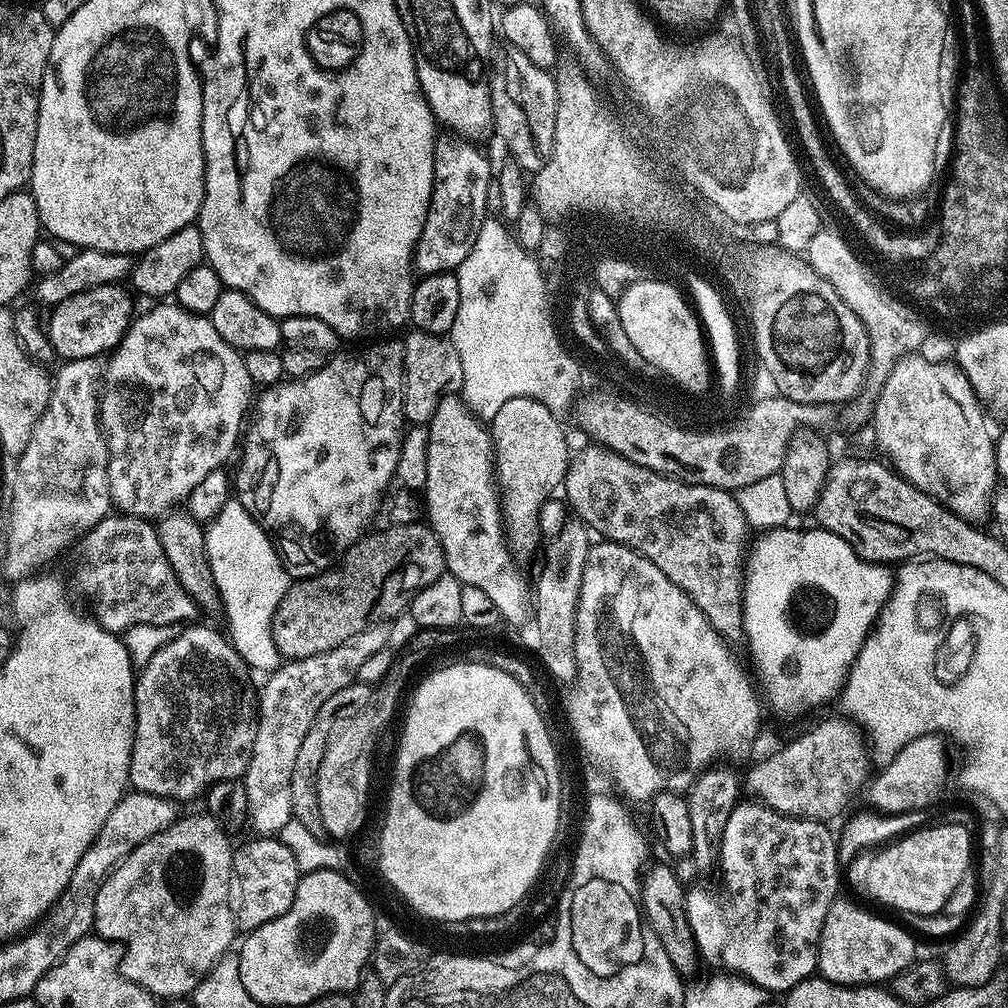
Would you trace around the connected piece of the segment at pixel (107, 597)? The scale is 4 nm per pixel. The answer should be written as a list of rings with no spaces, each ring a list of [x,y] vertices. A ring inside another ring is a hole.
[[[109,514],[88,529],[84,539],[80,586],[96,599],[95,619],[108,632],[123,634],[136,624],[184,626],[197,619],[197,604],[182,588],[170,562],[166,560],[151,519]]]

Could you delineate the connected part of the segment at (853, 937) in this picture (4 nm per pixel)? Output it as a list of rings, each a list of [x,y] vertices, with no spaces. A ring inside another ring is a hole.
[[[844,898],[830,906],[826,922],[820,935],[820,954],[818,972],[821,977],[835,984],[849,986],[880,986],[891,981],[903,968],[917,959],[913,933],[907,927],[899,928],[864,908]]]

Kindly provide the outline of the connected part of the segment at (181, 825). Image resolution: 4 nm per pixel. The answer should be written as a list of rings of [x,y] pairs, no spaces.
[[[203,814],[204,816],[186,816],[177,819],[175,824],[169,826],[166,830],[162,830],[158,834],[154,834],[150,838],[146,838],[146,842],[142,842],[142,846],[138,846],[131,854],[122,861],[118,867],[113,868],[108,875],[106,887],[96,891],[96,922],[94,925],[95,935],[102,940],[109,940],[122,946],[122,955],[120,958],[119,970],[122,975],[127,976],[133,983],[140,985],[145,991],[151,992],[153,997],[160,996],[184,996],[191,997],[196,991],[196,987],[204,981],[205,976],[211,971],[213,966],[226,955],[229,955],[228,948],[237,943],[238,925],[236,923],[236,913],[232,903],[232,857],[234,855],[234,844],[228,841],[228,836],[223,832],[221,821],[217,820],[211,814]]]

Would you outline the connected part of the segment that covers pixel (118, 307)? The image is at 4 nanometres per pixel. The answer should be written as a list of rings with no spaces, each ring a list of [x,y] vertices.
[[[123,283],[94,286],[90,290],[82,290],[82,294],[66,298],[51,309],[52,317],[46,320],[46,331],[50,346],[61,361],[103,357],[104,352],[111,353],[120,345],[120,340],[128,332],[128,325],[134,319],[133,293],[124,287]]]

